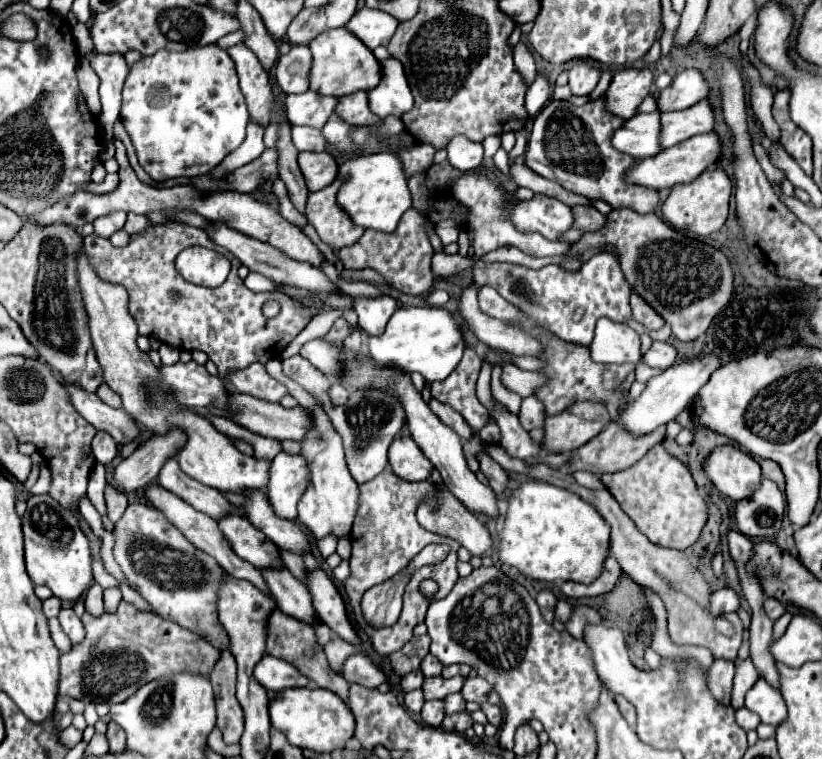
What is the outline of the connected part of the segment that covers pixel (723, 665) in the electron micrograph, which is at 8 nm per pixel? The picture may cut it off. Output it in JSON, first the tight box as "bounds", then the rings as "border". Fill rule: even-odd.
{"bounds":[708,658,734,704],"border":[[[718,658],[710,670],[708,670],[708,682],[710,692],[714,698],[718,698],[722,704],[730,704],[730,692],[732,692],[732,678],[734,678],[734,662]]]}

